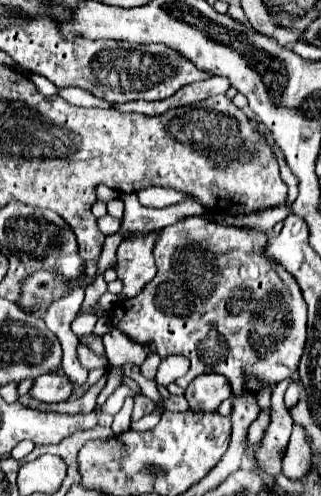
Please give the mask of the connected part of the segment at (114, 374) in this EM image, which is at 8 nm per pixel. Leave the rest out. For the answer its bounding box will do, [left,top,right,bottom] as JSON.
[93,367,123,412]

